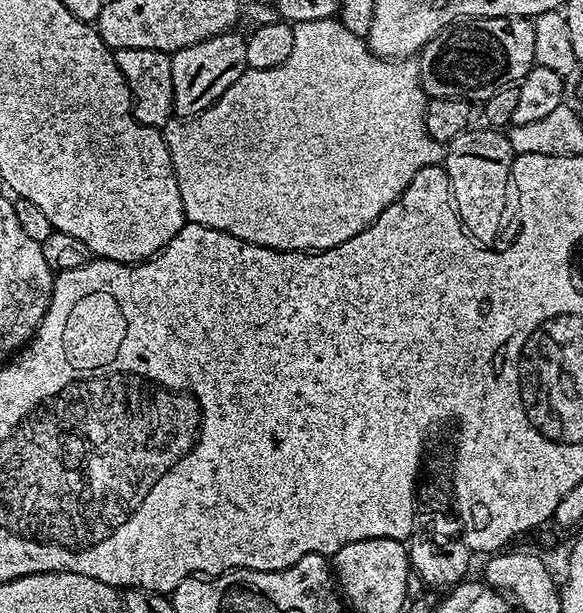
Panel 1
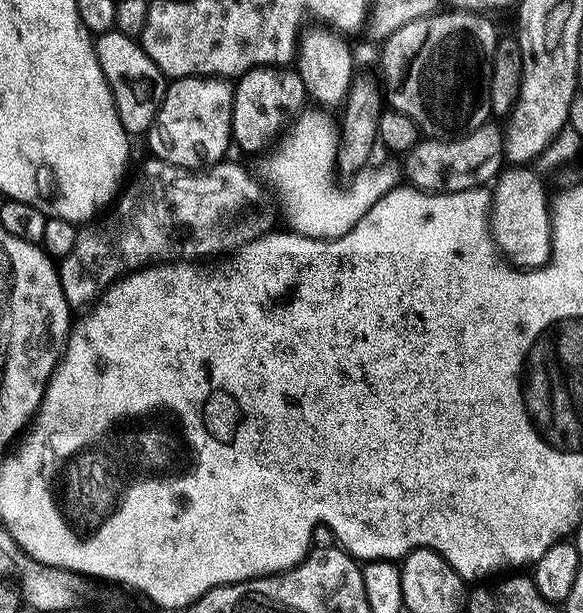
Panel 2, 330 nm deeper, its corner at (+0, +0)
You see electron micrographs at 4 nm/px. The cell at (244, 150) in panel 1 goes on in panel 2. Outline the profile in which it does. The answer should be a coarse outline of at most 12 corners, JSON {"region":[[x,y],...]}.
{"region":[[314,112],[276,156],[276,184],[299,235],[350,231],[397,173],[376,166],[349,192],[332,178],[337,150]]}

